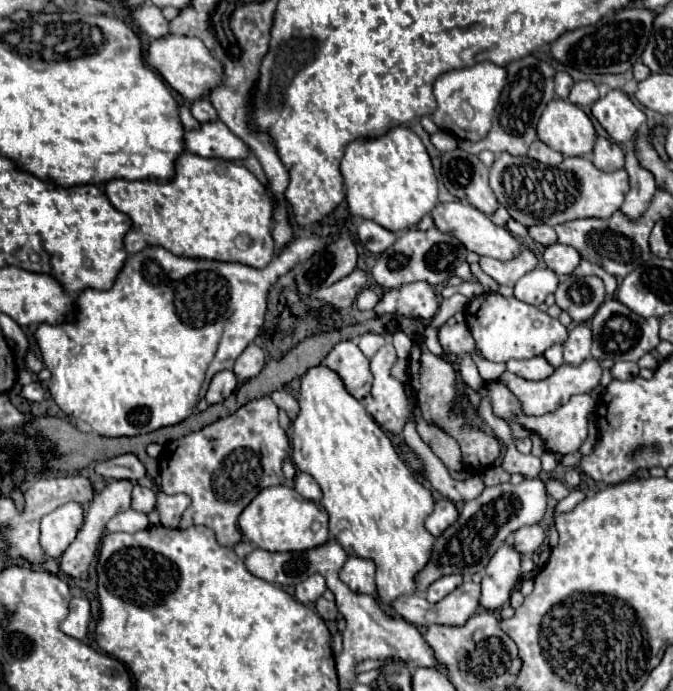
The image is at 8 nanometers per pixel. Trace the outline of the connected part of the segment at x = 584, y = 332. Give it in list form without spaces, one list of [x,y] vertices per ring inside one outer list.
[[[575,324],[565,340],[565,362],[577,366],[591,356],[591,328],[587,324]]]

